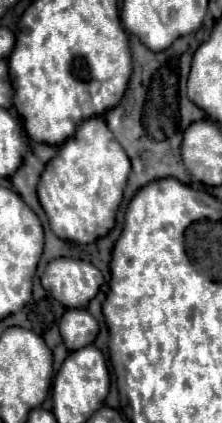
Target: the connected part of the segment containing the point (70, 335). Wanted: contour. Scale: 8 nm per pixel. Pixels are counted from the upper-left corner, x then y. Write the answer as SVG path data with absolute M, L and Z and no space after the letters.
M83 308L79 310L67 310L65 316L59 322L59 332L63 336L63 342L69 350L77 350L83 346L93 344L99 326L97 320Z

